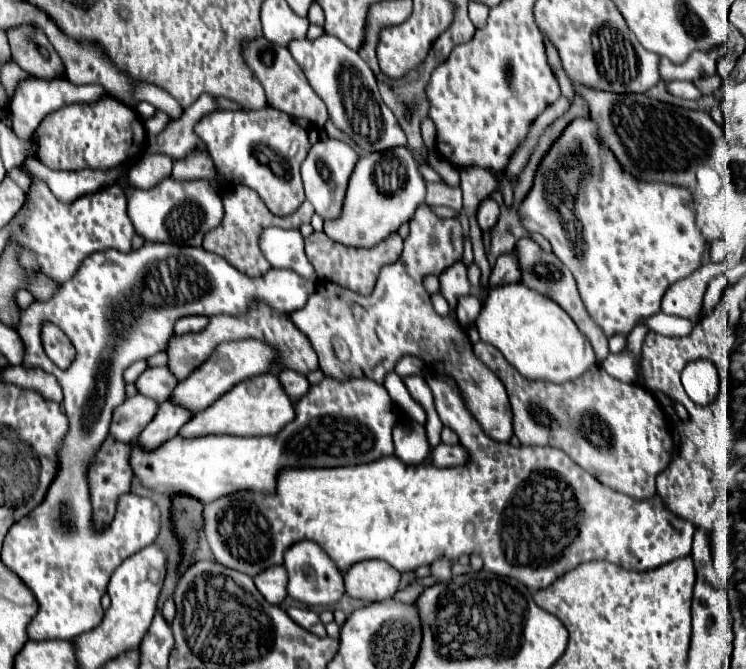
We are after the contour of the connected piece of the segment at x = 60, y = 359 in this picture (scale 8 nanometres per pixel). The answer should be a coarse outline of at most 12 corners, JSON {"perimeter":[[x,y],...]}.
{"perimeter":[[54,324],[42,328],[46,354],[60,368],[74,360],[72,342]]}

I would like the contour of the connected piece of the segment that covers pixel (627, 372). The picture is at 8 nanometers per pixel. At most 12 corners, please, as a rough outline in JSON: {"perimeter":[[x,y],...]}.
{"perimeter":[[638,324],[626,348],[602,368],[616,380],[638,380],[638,356],[648,328]]}

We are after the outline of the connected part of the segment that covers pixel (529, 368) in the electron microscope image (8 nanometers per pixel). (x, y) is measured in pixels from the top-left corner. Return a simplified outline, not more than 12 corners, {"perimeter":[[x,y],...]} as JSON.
{"perimeter":[[520,282],[490,290],[476,320],[528,380],[598,364],[554,300]]}

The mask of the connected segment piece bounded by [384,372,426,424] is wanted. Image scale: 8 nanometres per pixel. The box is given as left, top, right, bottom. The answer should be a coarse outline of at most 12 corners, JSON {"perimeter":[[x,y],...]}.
{"perimeter":[[386,374],[384,388],[406,416],[426,422],[424,410],[412,400],[402,378]]}

